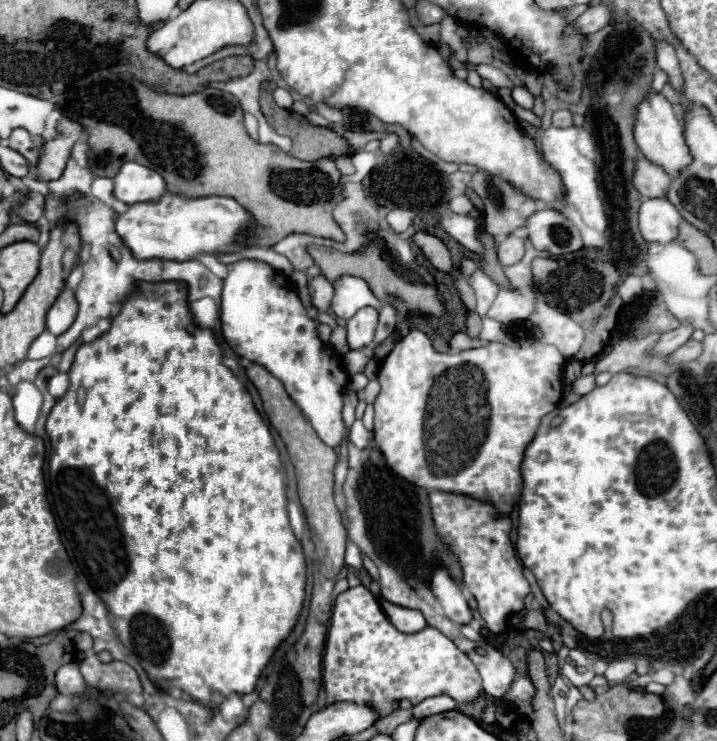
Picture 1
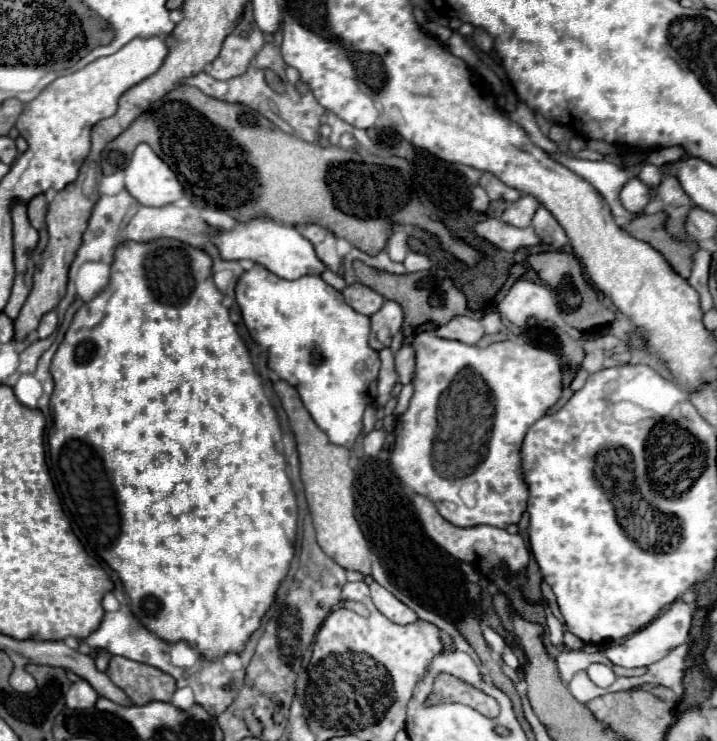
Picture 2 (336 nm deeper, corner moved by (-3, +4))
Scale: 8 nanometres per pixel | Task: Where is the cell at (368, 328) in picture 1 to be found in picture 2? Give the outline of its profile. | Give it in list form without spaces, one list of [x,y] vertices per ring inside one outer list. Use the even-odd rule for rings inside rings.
[[[387,300],[379,312],[371,316],[371,334],[369,346],[373,350],[383,350],[391,344],[391,338],[401,330],[403,324],[403,310],[397,302]]]

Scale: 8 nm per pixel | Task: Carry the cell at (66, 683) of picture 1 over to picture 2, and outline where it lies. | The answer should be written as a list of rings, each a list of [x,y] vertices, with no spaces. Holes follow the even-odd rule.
[[[79,680],[65,694],[65,705],[71,710],[89,710],[95,706],[97,698],[99,694],[91,688],[91,684],[85,680]]]

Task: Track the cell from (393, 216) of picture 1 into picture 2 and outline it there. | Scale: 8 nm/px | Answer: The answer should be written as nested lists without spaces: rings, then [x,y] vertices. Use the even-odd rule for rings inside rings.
[[[399,224],[393,226],[393,234],[391,234],[385,250],[387,250],[387,254],[393,262],[403,262],[405,260],[405,256],[409,252],[409,246],[407,246],[407,232],[405,232],[403,226],[399,226]]]

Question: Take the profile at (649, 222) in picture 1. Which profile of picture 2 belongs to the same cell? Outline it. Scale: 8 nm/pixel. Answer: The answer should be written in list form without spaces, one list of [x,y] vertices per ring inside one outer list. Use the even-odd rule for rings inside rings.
[[[631,178],[623,188],[621,188],[621,194],[619,194],[619,200],[623,204],[623,208],[631,214],[641,214],[647,206],[647,202],[651,200],[651,194],[649,194],[649,188],[639,180],[639,178]]]

